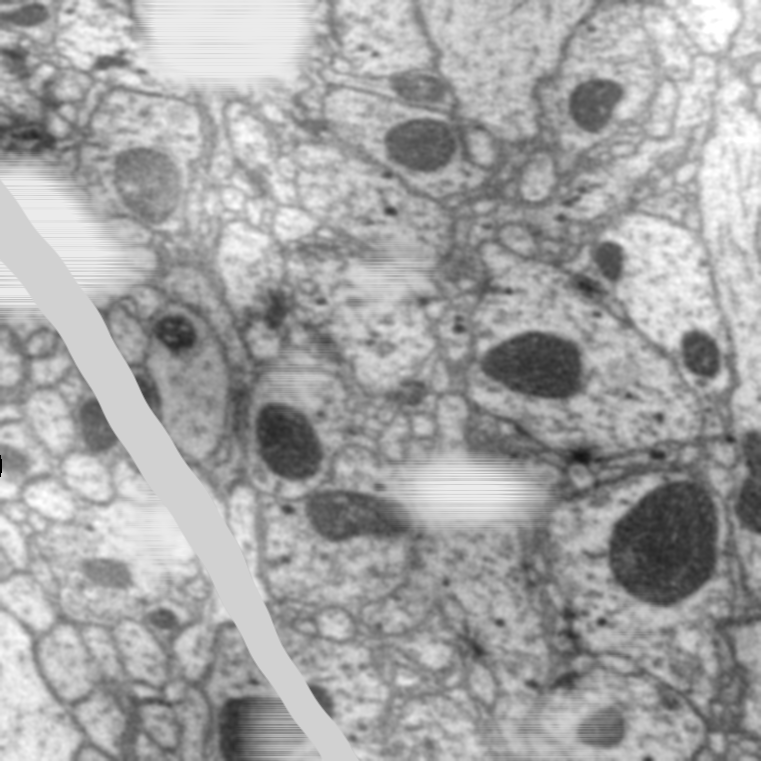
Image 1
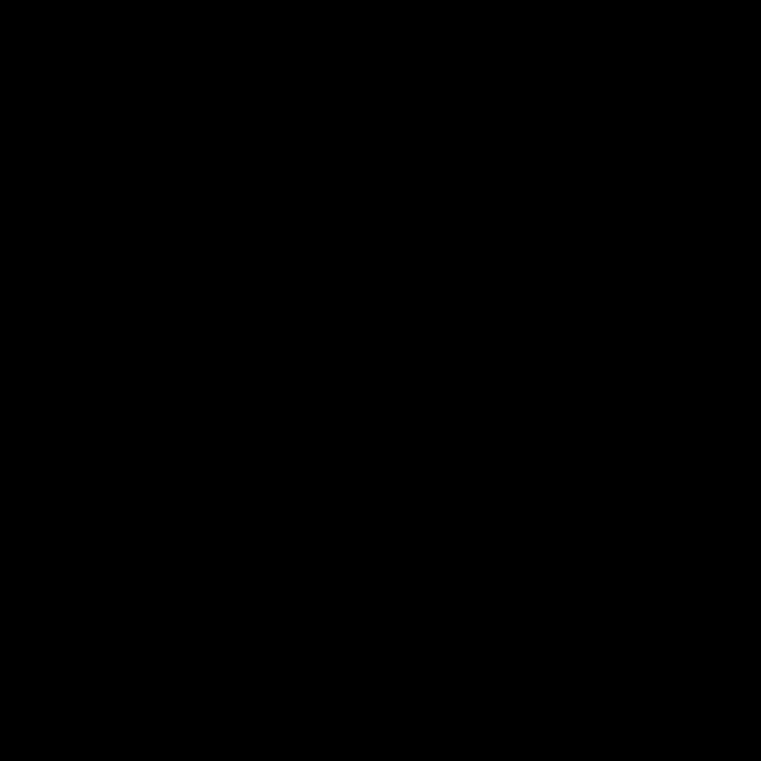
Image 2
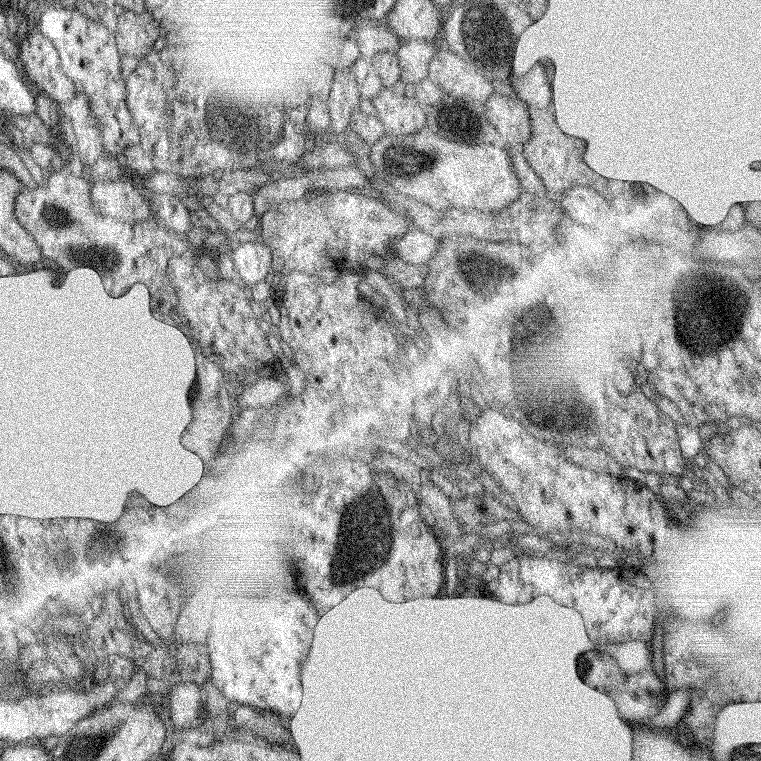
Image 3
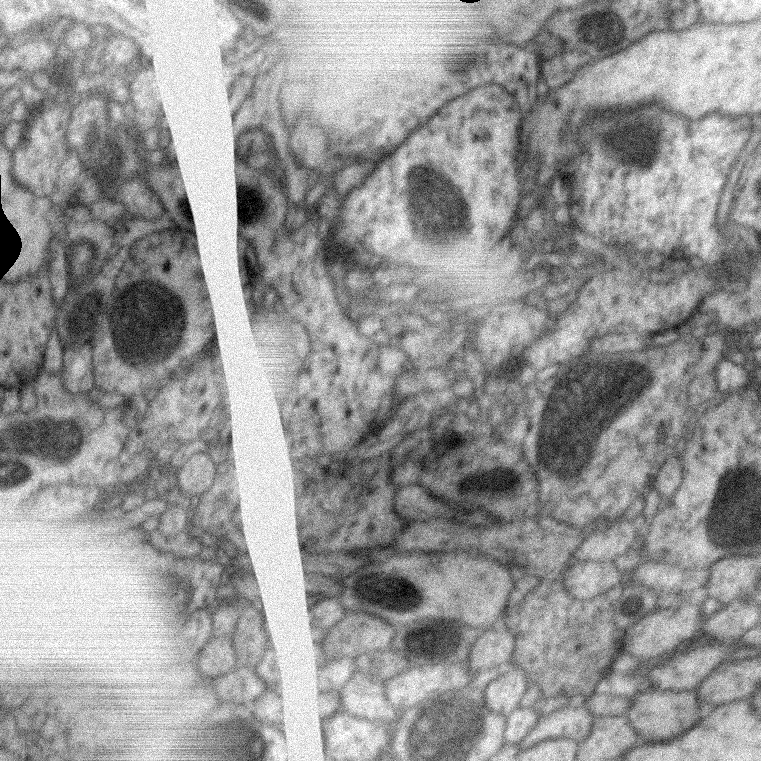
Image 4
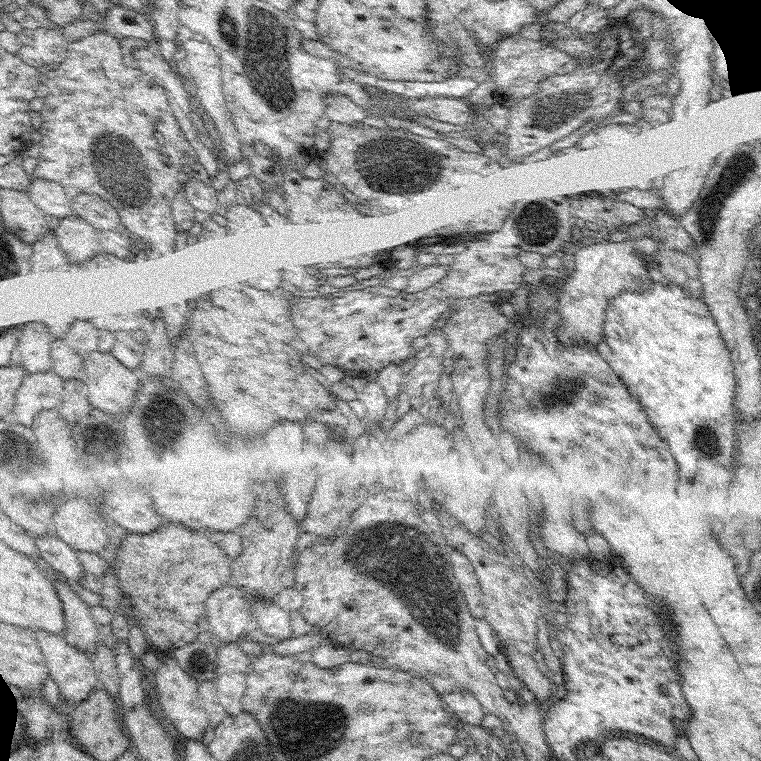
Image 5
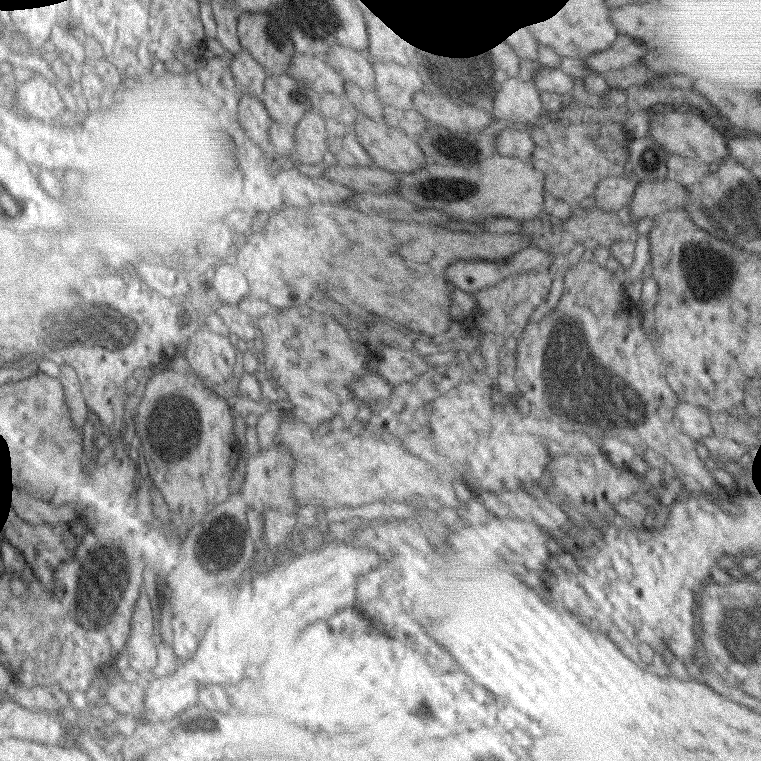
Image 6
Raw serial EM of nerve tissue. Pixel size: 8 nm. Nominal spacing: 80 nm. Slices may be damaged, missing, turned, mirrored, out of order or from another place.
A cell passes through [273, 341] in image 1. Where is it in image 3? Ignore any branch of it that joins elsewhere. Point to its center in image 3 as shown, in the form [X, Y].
[416, 248]

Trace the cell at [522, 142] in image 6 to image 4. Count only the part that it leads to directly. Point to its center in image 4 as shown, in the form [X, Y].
[493, 647]

